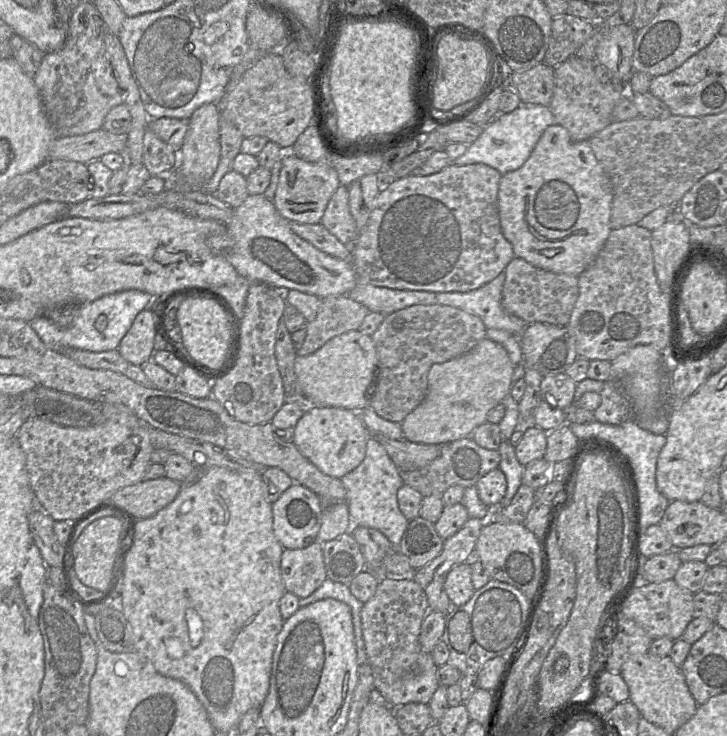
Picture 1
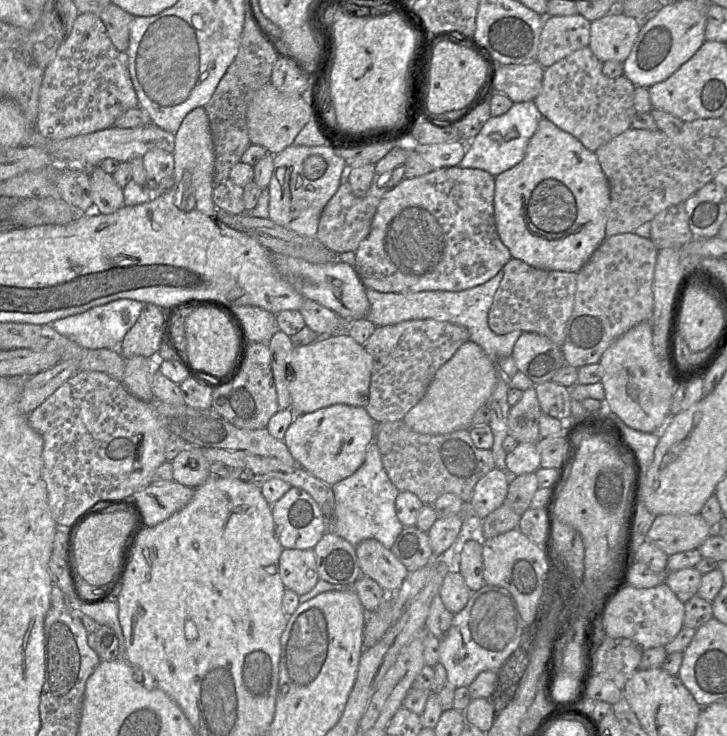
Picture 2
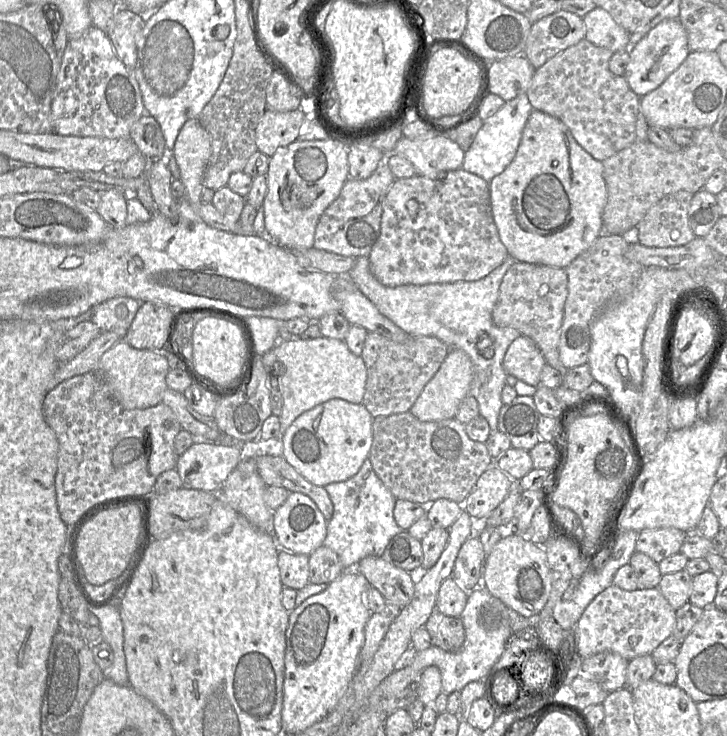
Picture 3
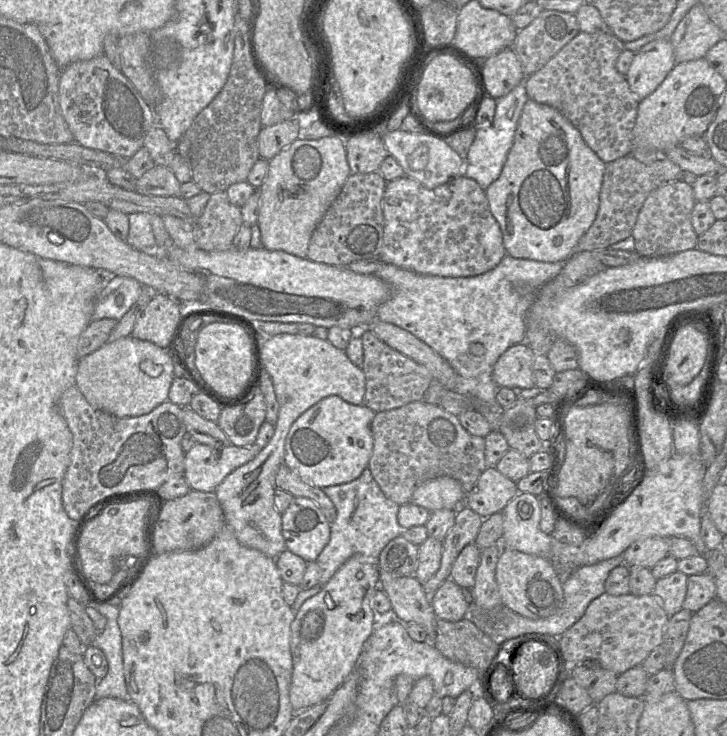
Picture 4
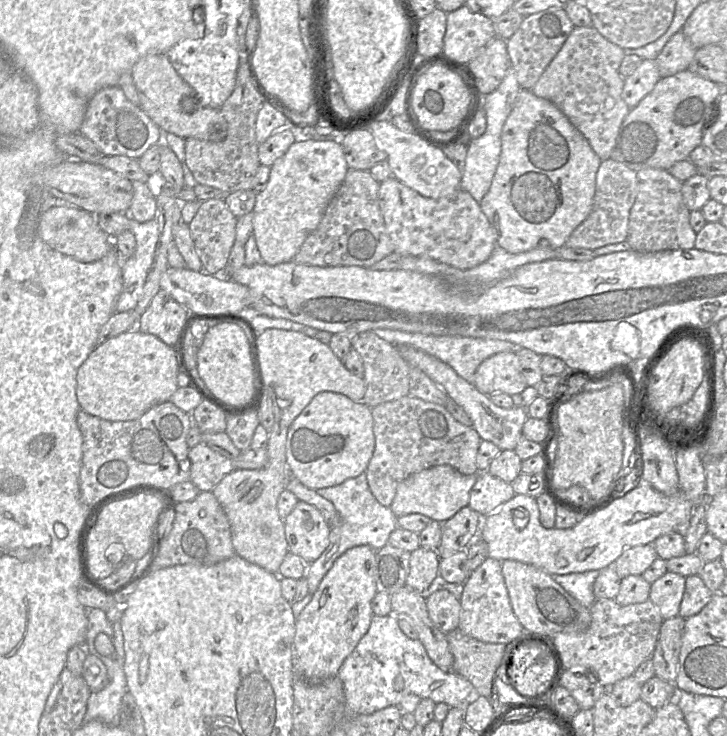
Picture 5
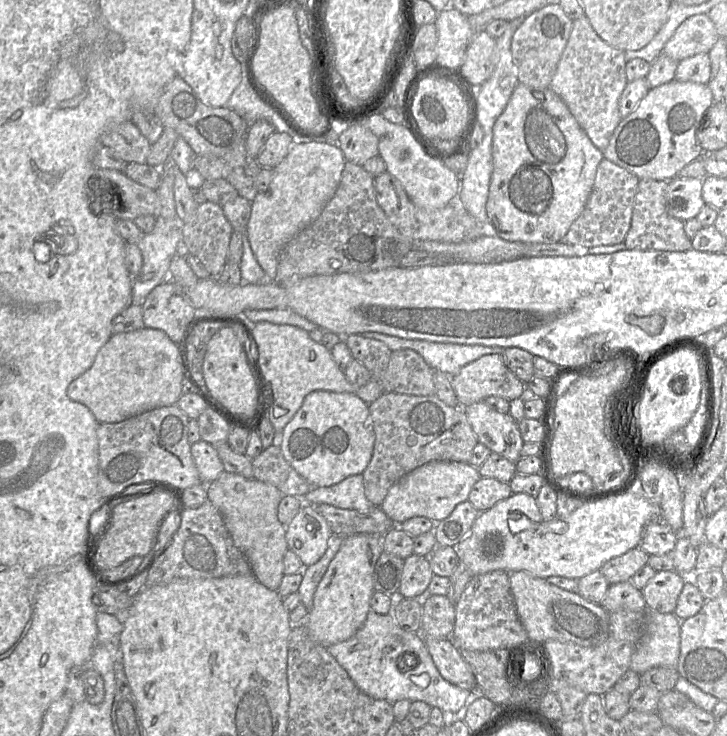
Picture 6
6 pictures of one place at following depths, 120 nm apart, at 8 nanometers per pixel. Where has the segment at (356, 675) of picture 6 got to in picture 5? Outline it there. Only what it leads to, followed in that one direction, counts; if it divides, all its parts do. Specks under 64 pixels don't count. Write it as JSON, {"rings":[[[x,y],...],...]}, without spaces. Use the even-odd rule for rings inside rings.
{"rings":[[[394,614],[373,615],[367,633],[345,659],[337,675],[343,683],[347,716],[372,714],[388,706],[399,705],[404,696],[415,694],[450,707],[463,706],[473,690],[472,683],[454,671],[441,670],[428,656],[419,639],[408,638]]]}

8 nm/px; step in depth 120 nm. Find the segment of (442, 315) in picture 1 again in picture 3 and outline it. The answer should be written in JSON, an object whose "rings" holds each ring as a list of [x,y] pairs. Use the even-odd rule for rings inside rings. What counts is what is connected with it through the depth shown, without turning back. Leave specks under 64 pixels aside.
{"rings":[[[368,332],[361,354],[367,369],[362,404],[373,418],[409,411],[425,385],[439,370],[449,350],[434,336],[409,336],[399,343],[381,334]]]}

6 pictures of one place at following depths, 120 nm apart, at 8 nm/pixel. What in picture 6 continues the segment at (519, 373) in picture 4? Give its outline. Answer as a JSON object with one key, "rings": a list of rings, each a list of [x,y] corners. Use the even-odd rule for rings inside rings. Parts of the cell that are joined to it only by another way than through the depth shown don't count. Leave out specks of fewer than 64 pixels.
{"rings":[[[501,354],[484,355],[465,365],[451,378],[460,407],[490,396],[511,401],[519,398],[526,387],[526,383],[507,367]]]}

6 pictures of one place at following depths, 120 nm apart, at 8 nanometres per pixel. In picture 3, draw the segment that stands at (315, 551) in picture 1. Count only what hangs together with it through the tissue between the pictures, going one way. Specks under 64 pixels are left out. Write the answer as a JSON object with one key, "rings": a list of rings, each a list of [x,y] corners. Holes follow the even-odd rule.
{"rings":[[[280,549],[278,567],[283,587],[298,591],[309,584],[309,556]]]}

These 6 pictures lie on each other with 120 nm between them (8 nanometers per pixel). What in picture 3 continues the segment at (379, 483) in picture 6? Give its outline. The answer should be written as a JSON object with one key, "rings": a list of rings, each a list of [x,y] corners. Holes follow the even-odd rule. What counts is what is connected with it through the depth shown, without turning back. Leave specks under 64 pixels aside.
{"rings":[[[410,411],[373,419],[369,459],[377,476],[396,499],[409,500],[423,506],[428,506],[438,499],[449,499],[463,504],[481,474],[496,462],[490,456],[485,443],[469,438],[465,424],[455,418],[423,422]]]}

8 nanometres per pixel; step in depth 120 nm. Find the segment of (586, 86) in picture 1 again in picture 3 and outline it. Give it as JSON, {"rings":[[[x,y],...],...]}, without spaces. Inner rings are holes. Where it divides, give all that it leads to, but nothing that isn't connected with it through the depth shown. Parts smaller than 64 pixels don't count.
{"rings":[[[584,38],[536,69],[526,92],[533,109],[558,118],[569,128],[578,144],[601,162],[636,140],[636,120],[640,112],[641,97],[631,90],[624,76],[616,76],[608,68],[612,55],[610,50],[597,47]]]}

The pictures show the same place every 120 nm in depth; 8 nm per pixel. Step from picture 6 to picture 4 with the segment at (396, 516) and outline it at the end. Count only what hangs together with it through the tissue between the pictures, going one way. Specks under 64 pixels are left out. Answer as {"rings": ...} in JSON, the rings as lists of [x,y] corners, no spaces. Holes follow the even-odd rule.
{"rings":[[[440,476],[417,487],[411,503],[422,506],[429,512],[441,509],[457,510],[465,505],[465,497],[466,493],[457,480]]]}

